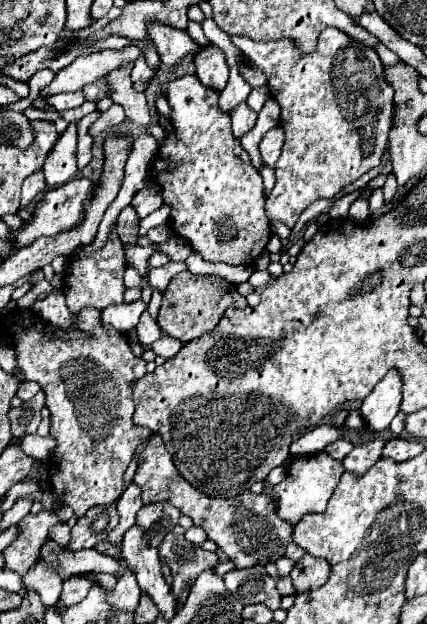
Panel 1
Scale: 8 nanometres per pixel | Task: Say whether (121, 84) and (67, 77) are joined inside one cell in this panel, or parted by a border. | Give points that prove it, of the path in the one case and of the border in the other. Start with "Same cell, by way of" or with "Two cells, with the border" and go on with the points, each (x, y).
Two cells, with the border (83, 90), (88, 84), (109, 76), (110, 72), (118, 69), (123, 63), (127, 61), (134, 63)

